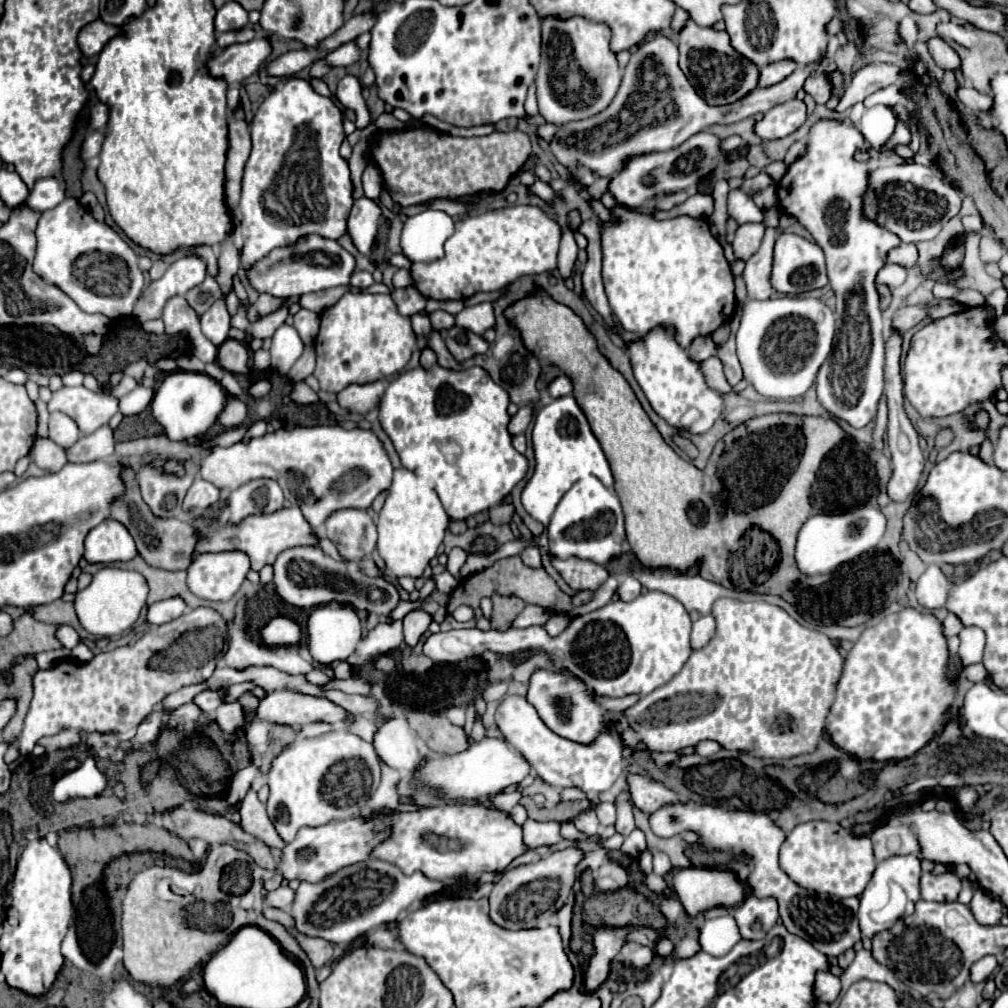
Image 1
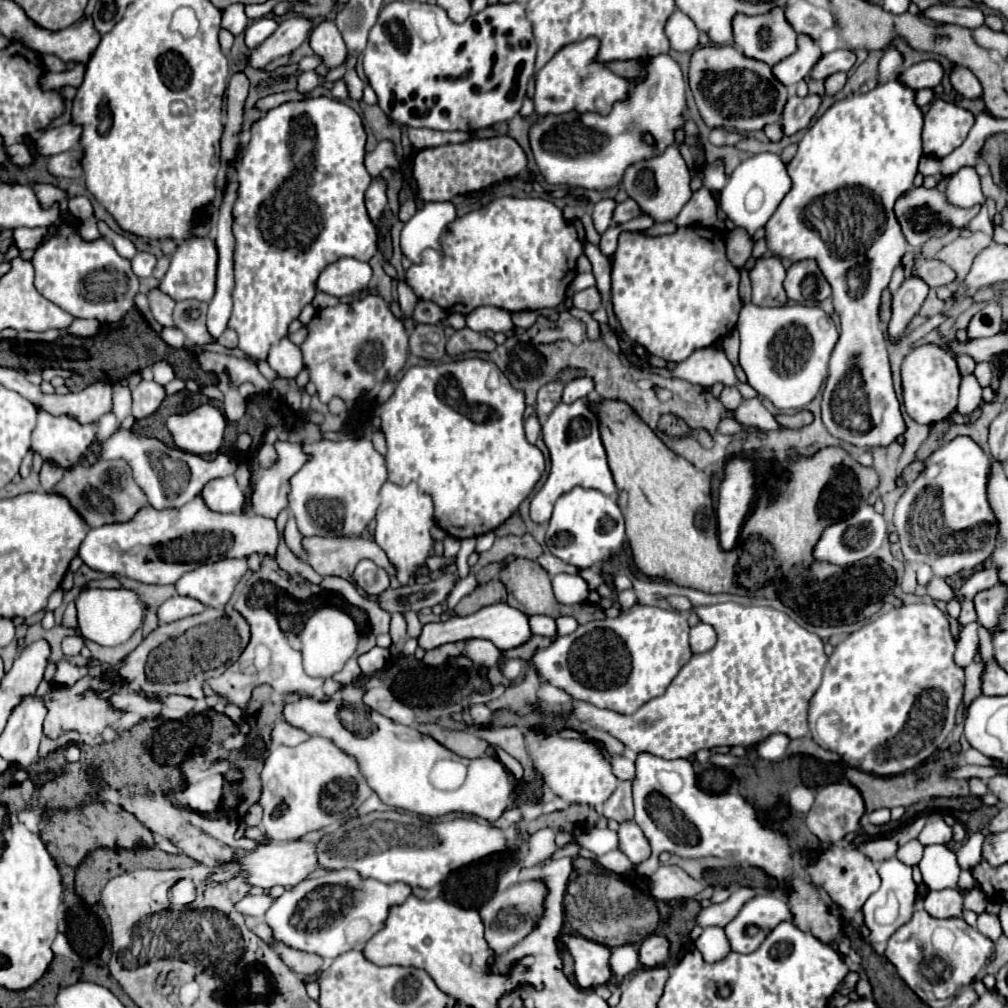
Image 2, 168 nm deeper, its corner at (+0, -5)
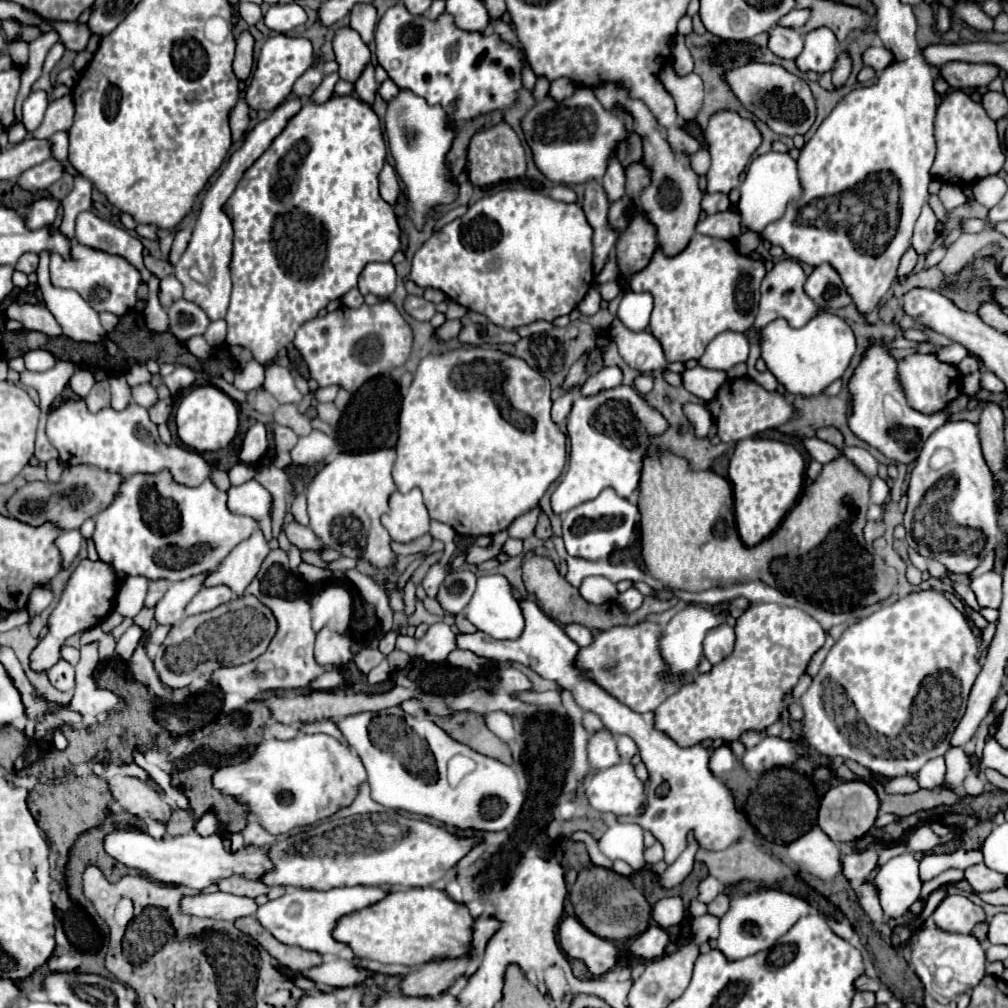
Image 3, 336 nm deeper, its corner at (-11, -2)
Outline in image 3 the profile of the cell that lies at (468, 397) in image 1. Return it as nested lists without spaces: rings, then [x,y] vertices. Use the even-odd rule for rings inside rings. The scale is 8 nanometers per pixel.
[[[472,347],[472,349],[454,349],[448,353],[424,357],[416,369],[410,391],[402,401],[400,419],[398,419],[398,425],[400,425],[398,443],[396,443],[396,455],[398,457],[396,457],[394,469],[392,469],[392,477],[394,477],[398,491],[406,493],[406,491],[412,491],[414,487],[418,487],[422,491],[424,505],[428,507],[430,519],[450,525],[460,535],[480,537],[480,535],[494,535],[498,531],[508,529],[508,525],[514,519],[518,519],[520,515],[528,513],[530,509],[534,509],[538,505],[538,501],[542,499],[546,489],[560,477],[560,473],[564,471],[564,465],[566,465],[566,435],[558,429],[558,425],[550,417],[550,407],[552,407],[550,391],[552,389],[550,389],[548,379],[544,379],[538,371],[528,367],[528,363],[524,363],[524,359],[502,353],[498,349]]]

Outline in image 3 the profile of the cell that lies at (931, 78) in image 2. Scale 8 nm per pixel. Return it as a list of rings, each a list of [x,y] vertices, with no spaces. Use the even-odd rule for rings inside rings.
[[[946,63],[938,69],[940,75],[948,81],[954,89],[978,89],[988,87],[998,77],[998,67],[990,63]]]

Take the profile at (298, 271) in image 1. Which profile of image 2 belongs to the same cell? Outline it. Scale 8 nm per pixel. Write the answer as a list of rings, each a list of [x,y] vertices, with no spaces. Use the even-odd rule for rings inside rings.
[[[339,258],[329,264],[317,278],[317,292],[331,296],[349,296],[361,288],[367,288],[371,280],[371,266],[355,258]]]

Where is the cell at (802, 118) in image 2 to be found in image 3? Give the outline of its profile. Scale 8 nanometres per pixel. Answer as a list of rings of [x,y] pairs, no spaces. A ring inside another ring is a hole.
[[[842,51],[832,69],[834,69],[834,85],[842,87],[842,83],[846,83],[846,79],[852,73],[852,57],[846,51]]]

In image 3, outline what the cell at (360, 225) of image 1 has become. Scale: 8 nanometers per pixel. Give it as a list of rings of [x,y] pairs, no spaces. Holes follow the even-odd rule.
[[[386,163],[382,173],[380,173],[380,195],[388,203],[396,203],[396,199],[400,195],[398,175],[396,175],[396,171],[394,171],[394,167],[390,163]]]

